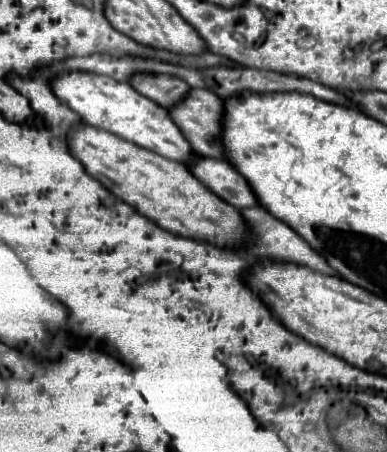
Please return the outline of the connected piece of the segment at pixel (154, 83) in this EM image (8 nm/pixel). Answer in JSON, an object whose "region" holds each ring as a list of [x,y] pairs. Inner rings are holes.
{"region":[[[134,75],[130,83],[134,89],[138,89],[142,95],[156,101],[164,109],[170,109],[172,105],[180,103],[190,93],[190,87],[186,87],[186,83],[182,83],[180,79],[170,79],[160,75],[142,75],[142,79]]]}

